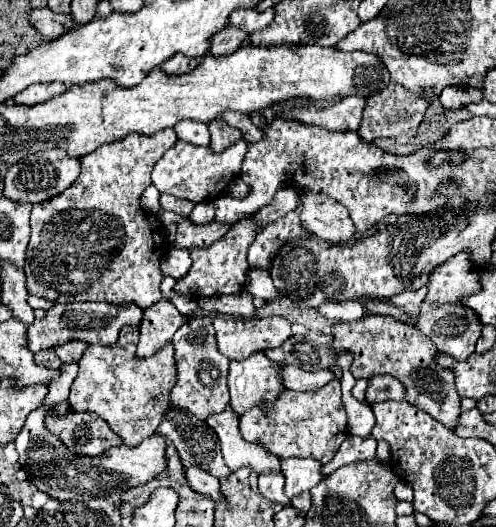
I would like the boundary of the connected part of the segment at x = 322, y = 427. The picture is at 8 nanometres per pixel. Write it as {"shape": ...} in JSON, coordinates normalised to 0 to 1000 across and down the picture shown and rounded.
{"shape":[[[671,717],[659,732],[639,744],[591,744],[575,740],[558,774],[534,789],[534,782],[494,782],[482,805],[486,827],[502,839],[522,839],[542,850],[542,858],[571,869],[635,869],[659,880],[700,824],[700,789],[688,763],[688,725]]]}

